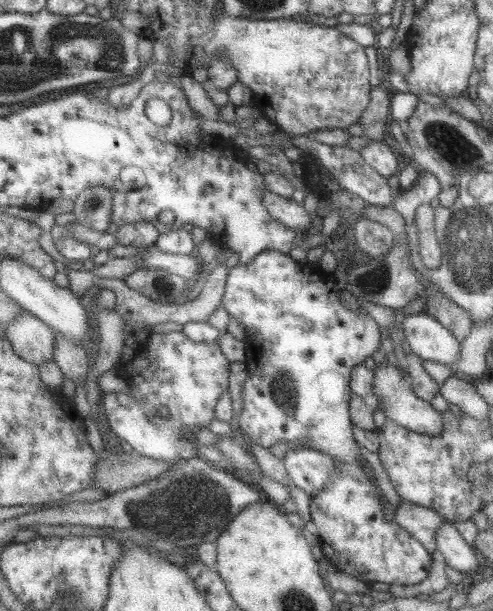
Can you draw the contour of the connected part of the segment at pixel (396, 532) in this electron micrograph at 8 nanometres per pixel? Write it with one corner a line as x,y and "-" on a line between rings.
266,249
266,251
259,254
253,262
245,265
239,263
232,268
223,298
223,306
235,320
245,327
246,339
248,341
248,361
246,362
248,377
242,387
241,395
243,398
243,408
239,415
239,427
241,427
241,430
243,430
250,439
264,448
269,448
271,445
275,445
275,443
279,442
286,442
290,445
298,440
306,439
309,448
328,453
332,458
338,459
342,463
342,472
329,480
325,484
325,489
323,489
323,491
320,491
317,495
311,495
309,501
311,520
318,528
318,541
321,545
323,554
337,567
337,569
355,577
368,586
377,582
387,584
395,583
403,586
413,585
413,583
418,584
421,583
421,581
425,581
430,576
434,564
434,554
423,545
422,541
411,536
409,531
399,526
395,518
393,518
392,521
387,521
387,519
385,519
383,500
381,500
381,496
379,496
379,493
375,490
375,486
371,484
369,477
367,477
367,473
365,473
363,467
361,467
359,458
362,457
359,454
357,442
355,442
353,438
354,422
352,421
350,412
350,399
353,395
351,390
351,372
359,367
359,365
363,364
365,357
369,357
373,355
375,351
380,351
383,347
387,346
386,341
383,339
385,331
383,326
379,326
379,323
363,309
359,309
359,313
354,313
347,309
347,307
341,303
340,291
341,288
339,288
339,281
335,278
335,272
323,271
319,265
313,265
311,263
301,264
291,255
275,249

